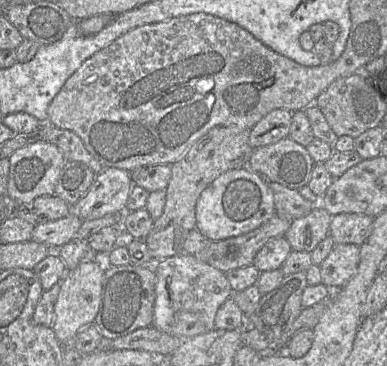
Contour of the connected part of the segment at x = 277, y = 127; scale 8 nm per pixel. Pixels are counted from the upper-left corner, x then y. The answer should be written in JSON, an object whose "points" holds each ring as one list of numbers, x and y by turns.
{"points":[[274,109,259,120,249,133,249,144,257,147,273,144,289,136,292,112]]}

